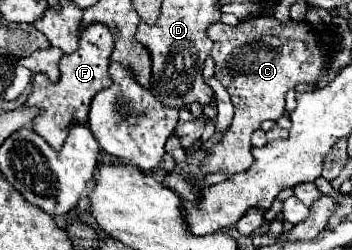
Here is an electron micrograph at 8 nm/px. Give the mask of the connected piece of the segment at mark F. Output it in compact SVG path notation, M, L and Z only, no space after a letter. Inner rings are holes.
M90 24L78 40L78 50L70 56L62 56L60 60L60 80L50 84L50 80L42 74L34 74L32 92L26 100L26 106L38 108L38 116L32 120L32 130L40 134L54 150L60 150L68 128L74 124L88 124L88 110L92 98L112 84L108 74L110 54L114 48L114 40L110 30L104 24Z

